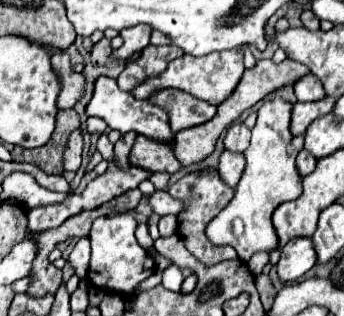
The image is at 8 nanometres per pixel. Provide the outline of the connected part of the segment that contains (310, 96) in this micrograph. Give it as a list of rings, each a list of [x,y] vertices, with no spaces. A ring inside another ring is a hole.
[[[314,74],[300,78],[300,82],[294,84],[294,92],[296,92],[296,98],[300,102],[316,102],[320,98],[326,98],[322,82]]]

